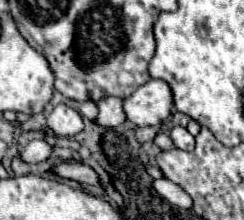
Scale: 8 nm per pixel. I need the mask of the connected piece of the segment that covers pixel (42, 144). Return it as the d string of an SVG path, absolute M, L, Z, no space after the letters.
M44 139L40 141L30 141L24 149L22 149L22 161L26 163L40 163L46 161L52 155L52 145Z

